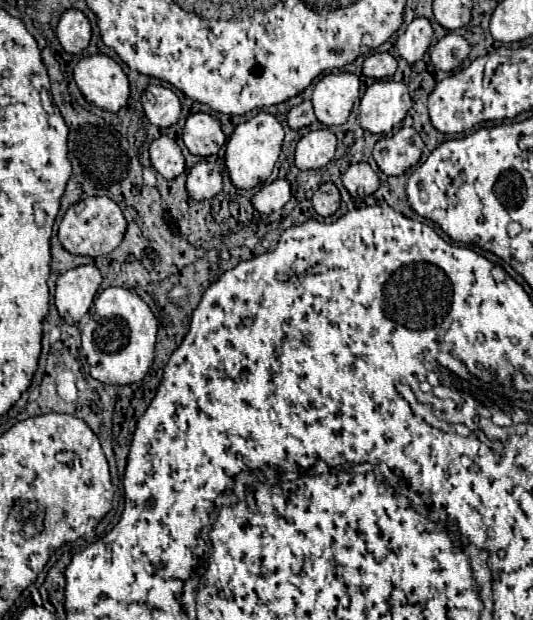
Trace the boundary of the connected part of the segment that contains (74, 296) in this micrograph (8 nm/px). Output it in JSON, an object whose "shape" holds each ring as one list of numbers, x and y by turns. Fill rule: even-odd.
{"shape":[[94,263,62,273,54,291,54,303,60,317,66,323,78,323,84,315,88,315,100,283,102,275]]}

